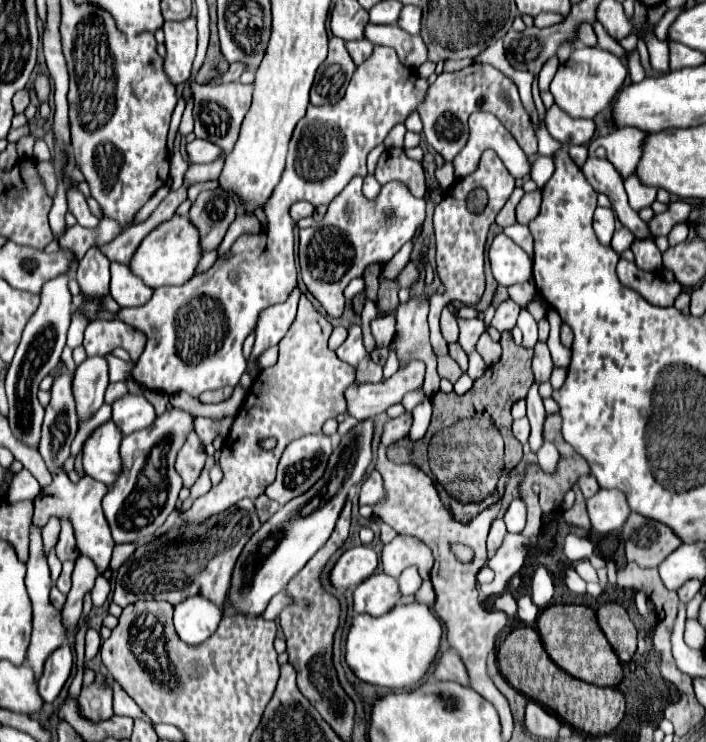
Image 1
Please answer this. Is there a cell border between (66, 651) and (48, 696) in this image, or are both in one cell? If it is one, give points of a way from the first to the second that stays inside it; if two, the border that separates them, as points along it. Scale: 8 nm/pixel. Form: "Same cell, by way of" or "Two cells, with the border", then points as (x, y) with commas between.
Same cell, by way of (59, 676)

